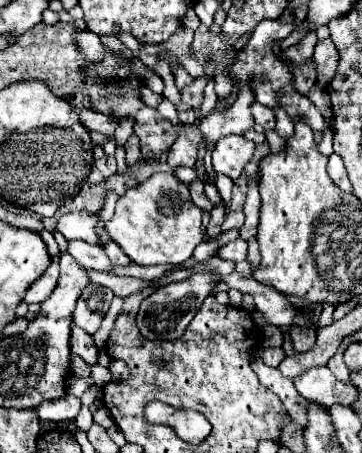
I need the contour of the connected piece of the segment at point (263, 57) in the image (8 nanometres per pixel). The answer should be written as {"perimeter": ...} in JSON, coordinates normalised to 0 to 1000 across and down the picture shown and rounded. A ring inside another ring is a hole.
{"perimeter":[[[729,44],[707,57],[696,84],[685,88],[680,106],[657,115],[652,132],[630,146],[630,168],[635,177],[657,190],[657,194],[674,194],[674,190],[696,190],[696,203],[702,203],[702,216],[707,225],[718,230],[735,230],[746,238],[757,238],[768,225],[790,238],[796,256],[807,260],[807,269],[845,269],[862,287],[884,287],[895,291],[895,305],[884,313],[884,336],[912,344],[923,331],[917,331],[917,291],[906,291],[906,278],[884,252],[884,243],[834,208],[823,208],[818,199],[807,199],[807,185],[801,185],[801,159],[790,155],[790,141],[773,137],[762,128],[762,119],[751,115],[751,93],[757,88],[773,88],[773,84],[790,84],[801,71],[812,66],[812,57],[785,57],[785,53],[768,53],[762,44]]]}

